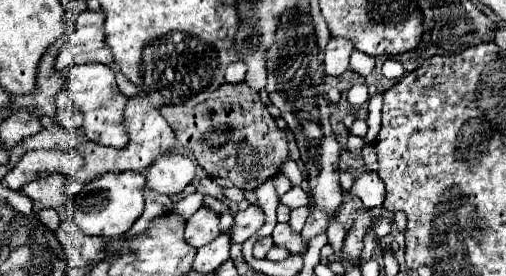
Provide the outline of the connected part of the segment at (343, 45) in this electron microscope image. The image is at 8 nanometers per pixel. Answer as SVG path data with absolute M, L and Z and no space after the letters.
M330 39L326 49L324 49L324 69L326 75L336 75L340 77L346 69L348 69L348 61L350 55L354 51L354 43L350 43L348 39Z

